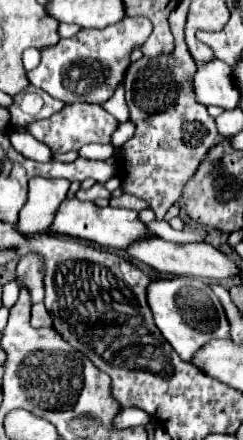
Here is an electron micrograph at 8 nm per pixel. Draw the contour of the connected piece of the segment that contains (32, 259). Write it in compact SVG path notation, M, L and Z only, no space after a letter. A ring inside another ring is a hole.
M27 252L17 264L17 282L29 288L33 304L43 302L43 294L45 294L43 278L45 278L43 256L37 252Z

